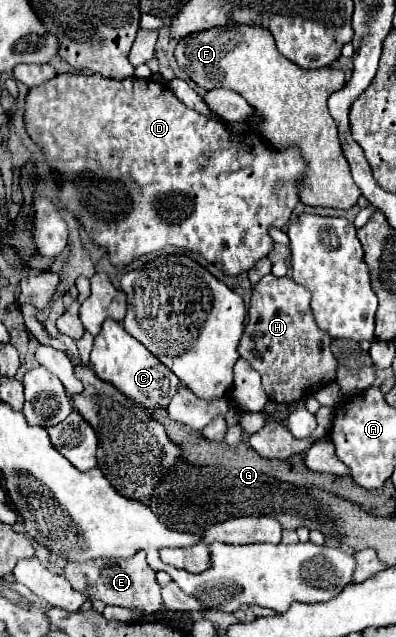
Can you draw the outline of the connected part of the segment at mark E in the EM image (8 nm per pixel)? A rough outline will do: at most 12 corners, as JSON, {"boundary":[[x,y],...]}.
{"boundary":[[143,552],[127,560],[67,562],[89,600],[141,610],[163,606]]}

